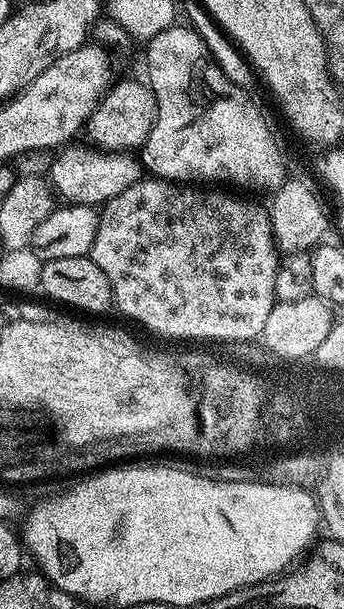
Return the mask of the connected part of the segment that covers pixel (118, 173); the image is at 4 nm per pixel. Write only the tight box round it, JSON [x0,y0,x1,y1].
[49,143,141,206]

